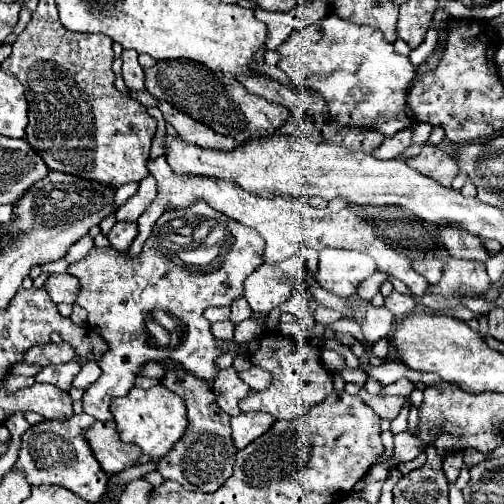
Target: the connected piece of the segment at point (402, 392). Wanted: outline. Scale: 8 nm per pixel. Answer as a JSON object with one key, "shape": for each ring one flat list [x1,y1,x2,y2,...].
{"shape":[[401,378,396,382,384,387,380,397,385,397,387,395,398,395,398,396,409,396,416,388,416,385,408,381,406,378]]}

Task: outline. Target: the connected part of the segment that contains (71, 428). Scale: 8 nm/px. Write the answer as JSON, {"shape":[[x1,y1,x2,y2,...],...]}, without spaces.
{"shape":[[74,414,66,420,46,420,38,426,32,426,22,436,22,448,16,462,16,468,24,470,30,486,40,484,56,484,72,490,82,496,86,502,98,502,106,492,108,474,100,470,92,450,88,450,88,442,84,442,82,430,86,430,94,422,88,414]]}

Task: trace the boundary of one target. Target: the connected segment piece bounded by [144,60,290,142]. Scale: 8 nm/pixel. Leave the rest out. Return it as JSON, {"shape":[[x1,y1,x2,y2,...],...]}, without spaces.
{"shape":[[162,60,156,62,152,68,144,70,146,76,146,90,178,108,180,112,188,114,190,118,206,124,218,134,232,136,236,142,246,142,248,138,260,140,284,126,290,112,284,106,276,106,252,92,248,92,236,78,230,74,214,72,198,62,192,60]]}

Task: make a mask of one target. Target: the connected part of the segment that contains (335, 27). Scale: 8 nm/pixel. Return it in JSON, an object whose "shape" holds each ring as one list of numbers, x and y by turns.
{"shape":[[330,14,312,26,292,32,278,46,278,54,276,66,300,90,316,90,322,94,328,106,328,122,376,130,386,138,414,126,404,114,404,108,408,84,416,68,406,56,394,52,392,44,384,42,380,32]]}

